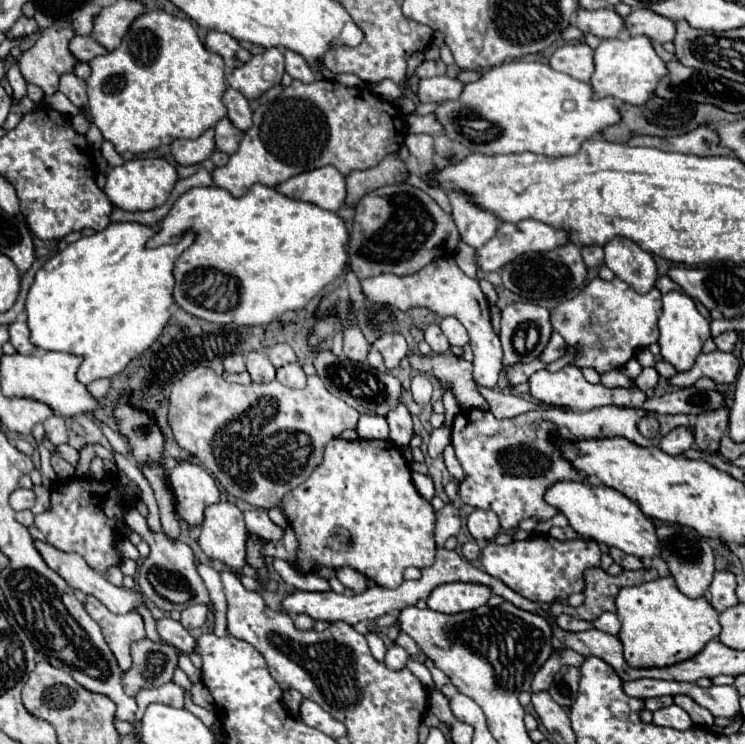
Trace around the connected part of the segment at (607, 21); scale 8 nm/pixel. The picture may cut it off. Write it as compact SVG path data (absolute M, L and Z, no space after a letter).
M579 8L575 26L599 38L617 38L621 30L625 28L625 20L613 8L603 8L603 10L581 10Z

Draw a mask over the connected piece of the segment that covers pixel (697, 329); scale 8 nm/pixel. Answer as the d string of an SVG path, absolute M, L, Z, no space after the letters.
M667 292L663 296L663 314L659 318L659 346L661 346L661 356L669 364L673 364L679 372L687 372L693 364L695 358L701 352L703 342L709 338L709 320L705 320L693 298L689 298L685 292Z

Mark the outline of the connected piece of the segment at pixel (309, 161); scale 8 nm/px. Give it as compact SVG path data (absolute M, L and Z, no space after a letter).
M293 80L291 86L287 86L275 100L267 104L279 104L279 122L273 110L255 108L253 128L251 128L253 134L245 132L239 142L239 150L229 158L229 162L223 168L215 168L213 172L215 186L229 190L235 198L243 196L255 182L261 182L265 186L277 186L289 180L291 176L329 164L333 164L345 176L349 176L353 170L373 168L387 154L397 152L405 140L403 114L391 102L373 96L367 88L347 88L335 80L315 80L311 84Z

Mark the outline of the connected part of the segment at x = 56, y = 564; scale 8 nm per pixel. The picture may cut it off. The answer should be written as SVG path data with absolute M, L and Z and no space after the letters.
M35 542L39 554L43 556L43 560L47 562L49 568L53 568L71 588L75 590L81 590L83 594L87 596L95 596L101 604L105 604L111 612L115 614L127 614L131 612L133 608L139 608L139 606L145 606L145 596L137 590L129 590L129 588L123 588L123 586L113 586L103 574L95 572L93 568L89 568L89 564L79 556L79 554L69 554L69 552L61 552L57 548L53 548L51 544L45 544L45 542Z

